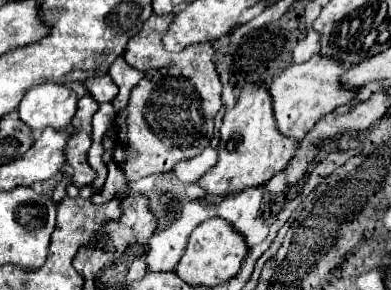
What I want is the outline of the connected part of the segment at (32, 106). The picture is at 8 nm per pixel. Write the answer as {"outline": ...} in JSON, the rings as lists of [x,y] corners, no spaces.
{"outline":[[[44,83],[32,87],[24,95],[18,115],[32,131],[42,131],[46,127],[60,131],[68,129],[76,115],[76,105],[78,97],[72,89],[58,83]]]}

